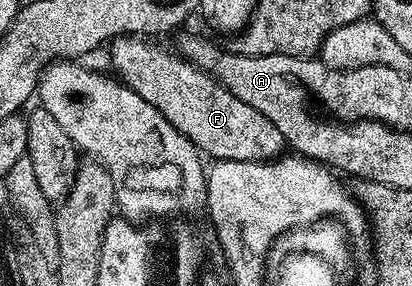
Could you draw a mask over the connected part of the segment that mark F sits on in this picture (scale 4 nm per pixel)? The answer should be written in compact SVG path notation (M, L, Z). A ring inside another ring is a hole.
M127 34L114 37L110 48L110 60L114 63L113 71L117 73L123 84L136 90L144 102L156 106L168 122L180 134L184 134L191 142L198 147L198 151L207 157L215 156L213 159L218 162L233 162L236 164L249 164L253 160L273 160L283 155L287 147L286 139L276 130L276 126L260 113L253 109L247 102L242 102L229 89L225 88L221 80L215 79L209 72L198 68L192 61L186 59L173 48L165 48L162 44L153 44L153 39L143 38L138 34Z

